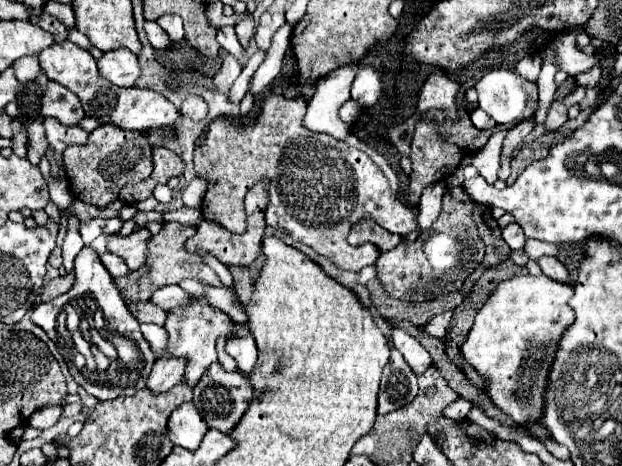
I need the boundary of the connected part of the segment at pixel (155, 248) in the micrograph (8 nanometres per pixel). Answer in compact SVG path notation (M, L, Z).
M169 222L161 228L161 232L157 236L151 238L149 242L149 250L147 250L147 262L143 268L131 272L129 276L125 278L115 278L115 284L119 288L119 292L123 292L125 298L129 300L149 300L151 294L161 288L161 286L167 286L167 284L179 284L181 280L185 278L193 278L193 280L199 280L199 282L205 282L209 286L221 286L221 280L219 276L197 256L191 256L187 250L185 250L185 240L187 240L187 228L193 228L193 226L183 226L183 224L175 224L175 222Z

